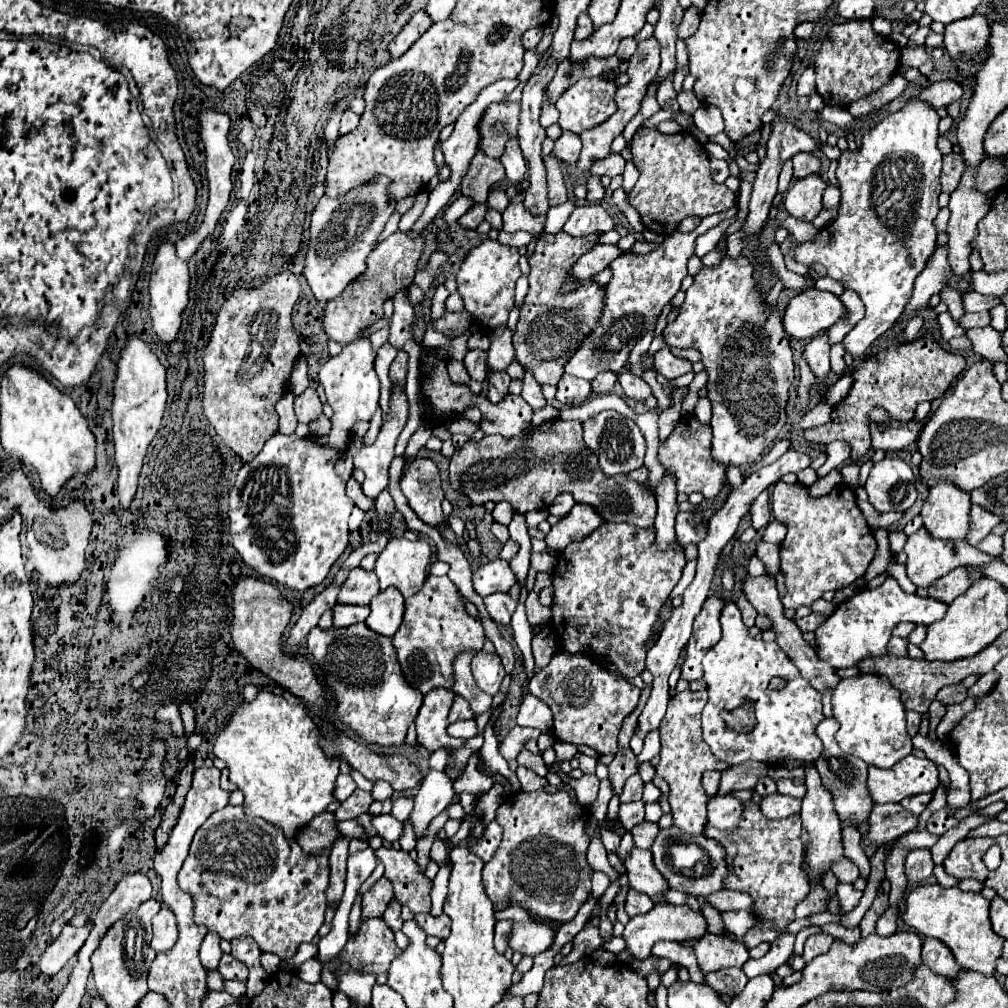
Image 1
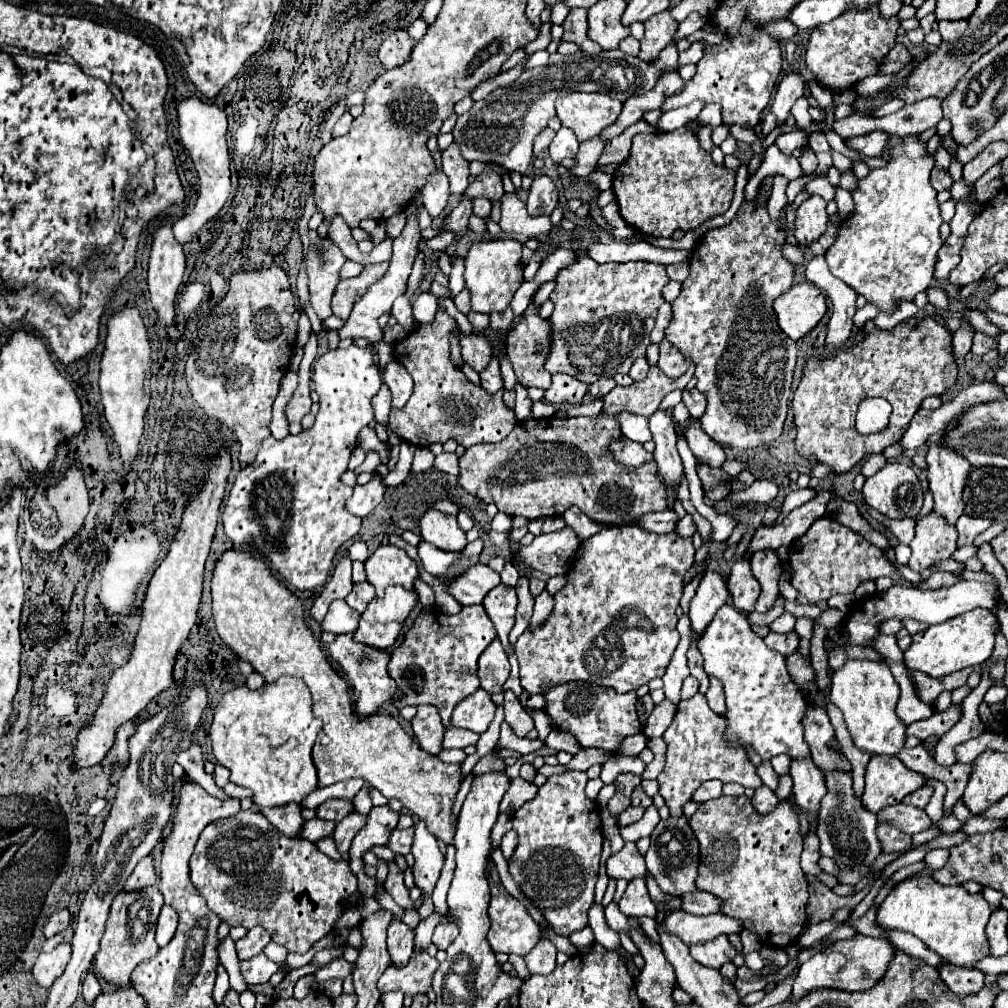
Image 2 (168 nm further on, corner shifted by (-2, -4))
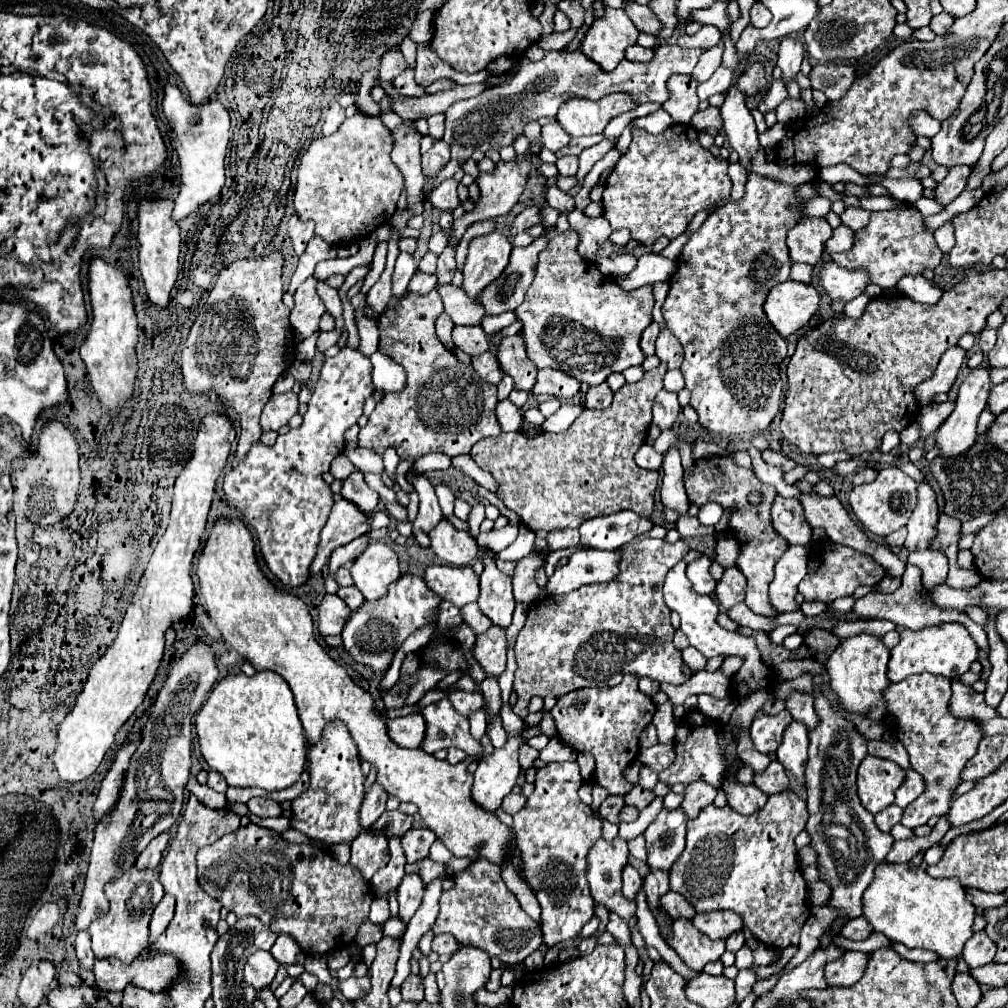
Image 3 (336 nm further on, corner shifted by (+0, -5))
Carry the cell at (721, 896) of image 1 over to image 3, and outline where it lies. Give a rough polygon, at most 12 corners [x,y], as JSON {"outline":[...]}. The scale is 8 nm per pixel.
{"outline":[[677,892],[663,896],[671,918],[693,918],[695,908]]}

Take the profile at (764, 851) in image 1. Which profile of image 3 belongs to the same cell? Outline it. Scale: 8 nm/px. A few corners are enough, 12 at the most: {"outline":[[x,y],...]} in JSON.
{"outline":[[791,790],[751,816],[703,808],[671,868],[697,912],[735,910],[759,942],[809,918]]}

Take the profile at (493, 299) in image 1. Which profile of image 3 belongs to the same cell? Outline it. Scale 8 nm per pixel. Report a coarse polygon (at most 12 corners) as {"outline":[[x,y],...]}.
{"outline":[[501,232],[469,242],[463,288],[473,300],[503,272],[511,240]]}

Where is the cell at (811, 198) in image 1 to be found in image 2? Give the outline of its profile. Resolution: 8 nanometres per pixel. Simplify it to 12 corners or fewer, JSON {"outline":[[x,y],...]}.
{"outline":[[811,195],[797,207],[795,239],[817,241],[829,215],[827,201]]}

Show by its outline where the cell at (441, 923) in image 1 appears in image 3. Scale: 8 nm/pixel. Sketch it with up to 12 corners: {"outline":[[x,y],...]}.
{"outline":[[451,934],[433,938],[433,952],[455,954],[459,944]]}

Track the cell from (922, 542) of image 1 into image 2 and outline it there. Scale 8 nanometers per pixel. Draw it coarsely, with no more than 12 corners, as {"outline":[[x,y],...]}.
{"outline":[[937,513],[917,521],[909,569],[923,573],[957,549]]}

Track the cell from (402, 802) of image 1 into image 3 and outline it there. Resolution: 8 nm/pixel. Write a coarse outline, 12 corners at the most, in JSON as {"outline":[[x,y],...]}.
{"outline":[[389,840],[391,860],[371,878],[375,894],[389,900],[407,862],[401,840]]}

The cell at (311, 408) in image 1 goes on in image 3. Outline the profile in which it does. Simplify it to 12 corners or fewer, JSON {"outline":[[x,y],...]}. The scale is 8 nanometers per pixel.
{"outline":[[273,394],[261,430],[279,430],[297,414],[297,394]]}

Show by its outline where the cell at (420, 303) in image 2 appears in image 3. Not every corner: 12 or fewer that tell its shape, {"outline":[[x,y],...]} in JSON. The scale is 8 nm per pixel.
{"outline":[[415,272],[409,290],[429,294],[437,286],[433,274]]}

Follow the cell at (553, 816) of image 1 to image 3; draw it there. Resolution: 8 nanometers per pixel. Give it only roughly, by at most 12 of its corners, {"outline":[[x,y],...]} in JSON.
{"outline":[[577,762],[537,770],[513,814],[543,944],[593,918],[587,850],[601,820]]}

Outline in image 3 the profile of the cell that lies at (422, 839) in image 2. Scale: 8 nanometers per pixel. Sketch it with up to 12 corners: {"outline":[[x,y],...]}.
{"outline":[[407,874],[397,888],[399,918],[411,920],[423,898],[417,874]]}

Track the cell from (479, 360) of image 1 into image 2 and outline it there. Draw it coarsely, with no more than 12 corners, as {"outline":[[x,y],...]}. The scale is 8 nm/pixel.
{"outline":[[461,337],[461,357],[477,373],[491,361],[487,337]]}

